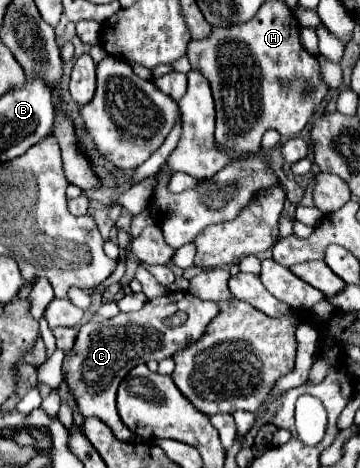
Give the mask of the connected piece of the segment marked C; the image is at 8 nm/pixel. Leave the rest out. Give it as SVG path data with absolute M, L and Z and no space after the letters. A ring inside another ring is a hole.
M169 292L161 298L149 300L139 312L129 312L123 314L119 312L115 318L109 320L89 320L79 328L75 346L71 354L65 356L63 360L63 374L65 374L65 384L69 386L69 394L75 398L79 414L83 418L99 418L103 424L107 424L117 440L129 442L133 434L123 426L113 392L117 392L121 380L129 374L131 368L137 364L147 364L149 360L163 360L175 354L175 350L181 350L183 346L191 344L199 334L203 334L207 322L217 314L217 306L213 302L203 302L195 298L191 292ZM183 310L189 314L189 320L175 328L169 330L163 326L163 318L171 316L173 312Z

